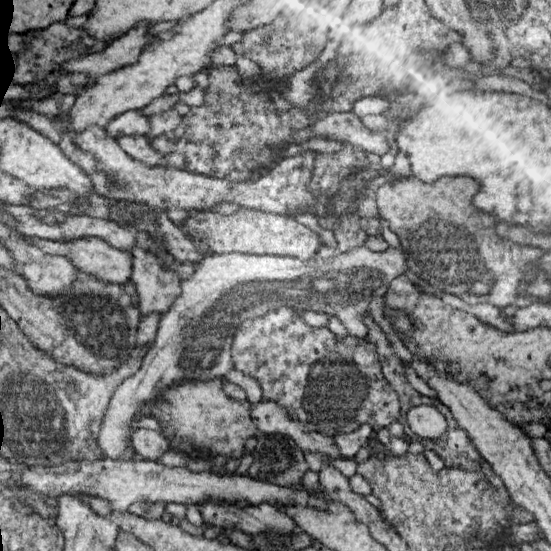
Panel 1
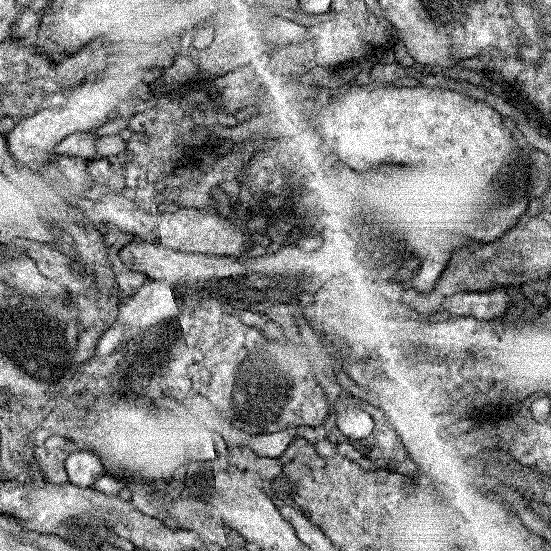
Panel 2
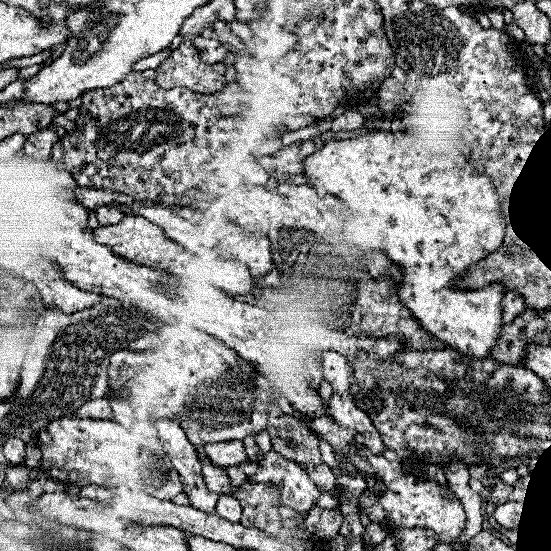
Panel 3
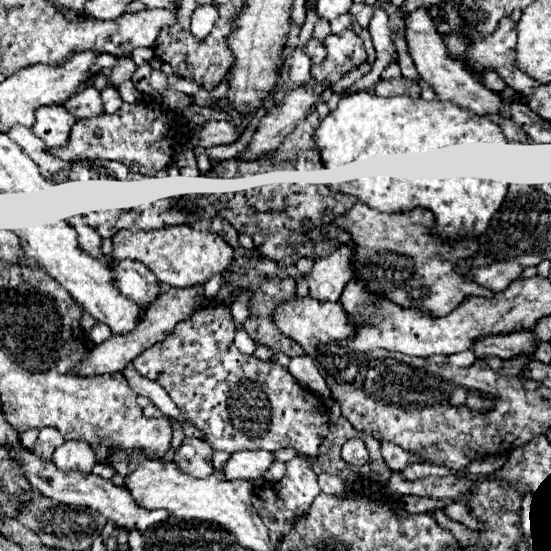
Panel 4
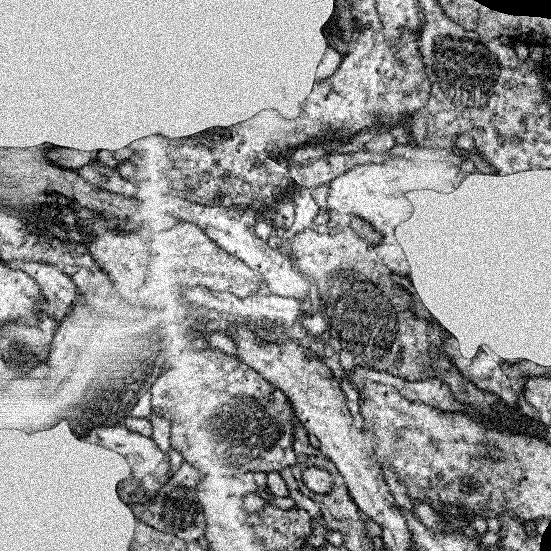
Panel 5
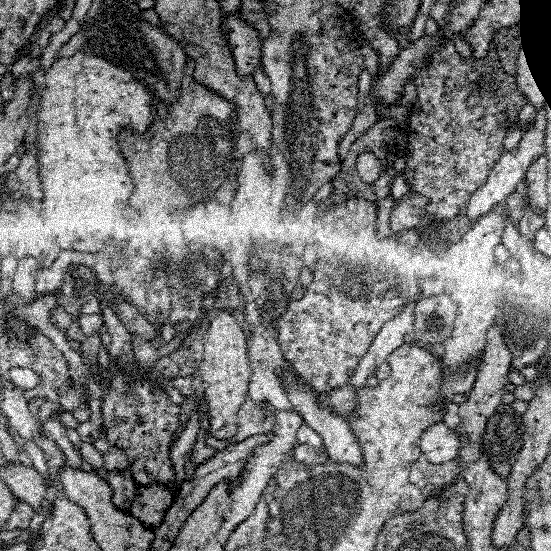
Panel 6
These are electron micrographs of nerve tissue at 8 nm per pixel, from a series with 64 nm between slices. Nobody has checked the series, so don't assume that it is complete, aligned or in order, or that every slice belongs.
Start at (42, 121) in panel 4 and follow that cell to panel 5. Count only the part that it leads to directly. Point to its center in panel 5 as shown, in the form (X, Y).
(105, 178)

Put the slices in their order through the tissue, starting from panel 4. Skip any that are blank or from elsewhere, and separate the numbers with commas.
4, 6, 2, 1, 5, 3

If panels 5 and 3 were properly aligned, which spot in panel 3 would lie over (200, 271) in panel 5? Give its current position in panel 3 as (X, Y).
(152, 268)

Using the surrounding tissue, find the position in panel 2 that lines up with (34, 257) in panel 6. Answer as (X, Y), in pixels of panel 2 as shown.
(311, 46)

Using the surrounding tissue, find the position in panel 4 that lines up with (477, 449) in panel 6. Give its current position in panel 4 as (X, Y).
(60, 496)

